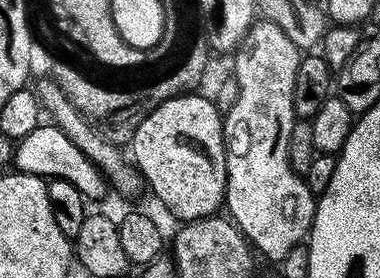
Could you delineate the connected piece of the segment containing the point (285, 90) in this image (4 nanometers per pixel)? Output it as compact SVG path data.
M260 18L250 26L250 30L236 47L236 72L238 82L238 102L223 117L224 153L228 181L224 191L223 207L232 223L240 227L240 233L248 239L257 253L268 260L282 262L294 246L305 243L312 231L312 220L316 217L317 197L313 196L303 175L292 168L290 162L290 134L297 122L294 110L294 78L298 74L301 49L297 48L274 22Z

